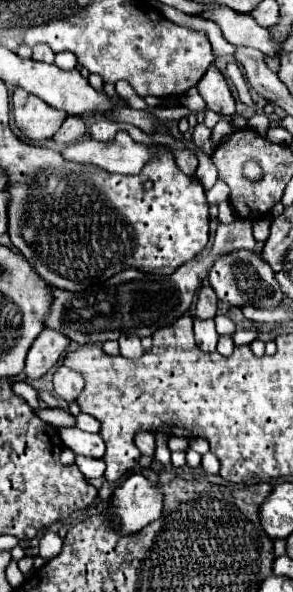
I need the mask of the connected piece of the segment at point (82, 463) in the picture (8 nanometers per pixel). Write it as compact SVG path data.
M75 456L75 464L85 474L85 478L99 478L105 472L103 460L95 460L95 458L87 458L87 456Z

